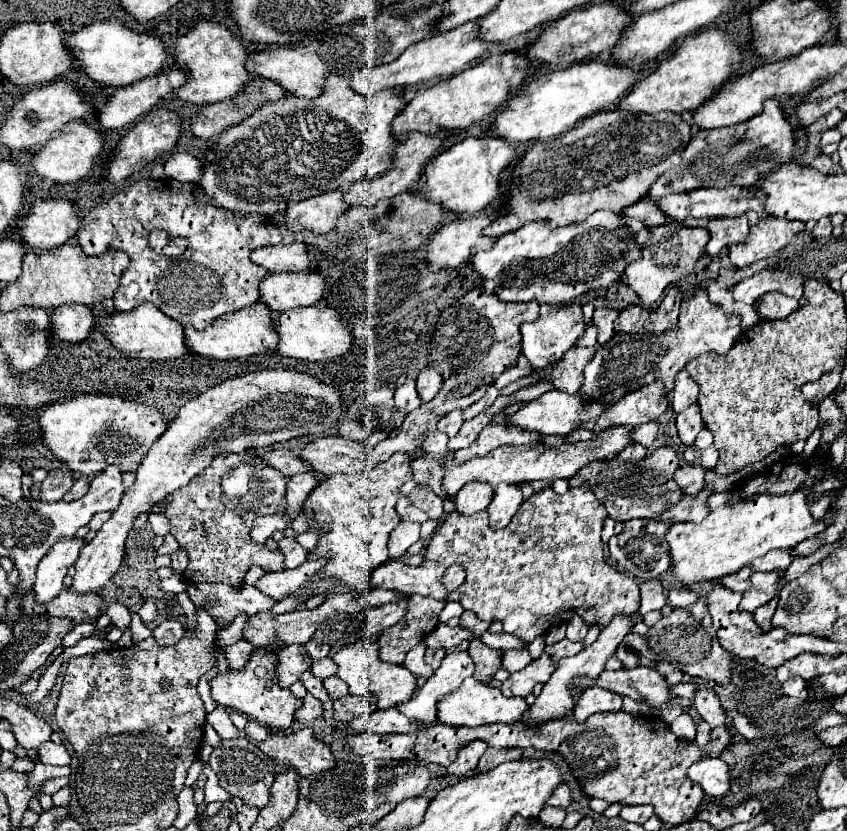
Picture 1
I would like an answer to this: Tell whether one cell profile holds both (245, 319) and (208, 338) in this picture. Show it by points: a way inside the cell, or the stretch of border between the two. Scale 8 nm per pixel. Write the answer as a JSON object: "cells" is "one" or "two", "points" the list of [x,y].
{"cells":"one","points":[[211,343]]}

